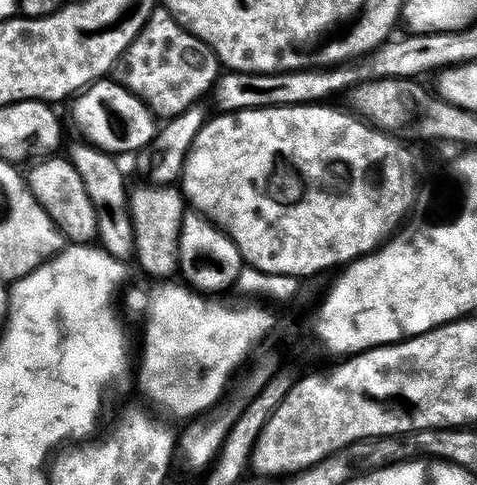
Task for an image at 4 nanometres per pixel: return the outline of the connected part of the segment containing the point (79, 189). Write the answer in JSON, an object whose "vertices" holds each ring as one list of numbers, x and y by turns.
{"vertices":[[56,155,40,159,28,169,31,169,25,173,28,189,37,199,37,203,41,203,51,222,63,232,64,238,77,245,92,244,99,235,97,211,74,163,66,156]]}

